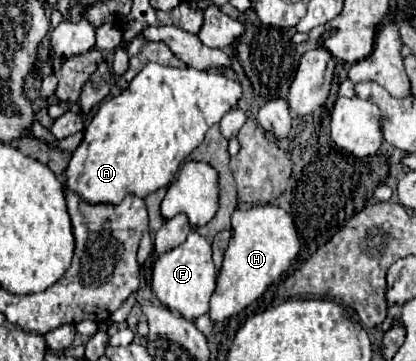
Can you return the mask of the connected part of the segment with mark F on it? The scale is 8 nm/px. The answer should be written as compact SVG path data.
M196 230L184 244L160 254L152 270L152 292L164 306L178 310L186 320L196 320L208 312L208 300L214 292L214 286L216 266L212 262L212 250L206 238L202 238Z

